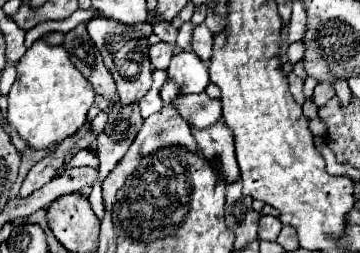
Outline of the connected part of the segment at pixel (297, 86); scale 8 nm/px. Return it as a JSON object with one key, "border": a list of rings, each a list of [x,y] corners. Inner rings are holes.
{"border":[[[290,73],[288,75],[288,83],[290,83],[290,93],[292,93],[292,97],[296,99],[296,103],[304,103],[306,101],[306,97],[304,97],[304,93],[302,93],[302,79],[300,77],[296,77],[294,73]]]}

